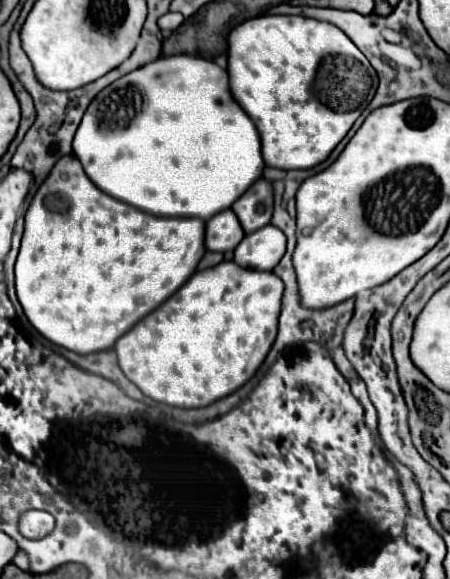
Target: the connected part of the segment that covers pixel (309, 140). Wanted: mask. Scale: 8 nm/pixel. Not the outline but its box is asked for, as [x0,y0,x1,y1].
[229,16,377,170]

